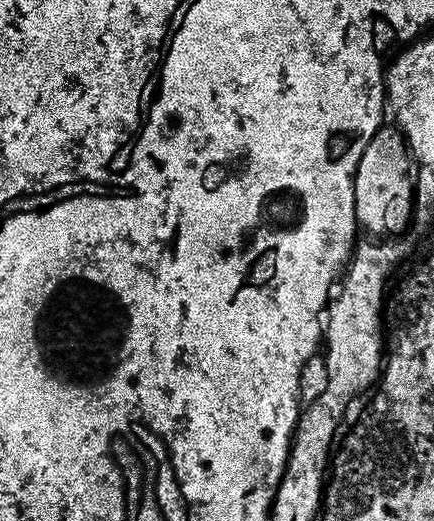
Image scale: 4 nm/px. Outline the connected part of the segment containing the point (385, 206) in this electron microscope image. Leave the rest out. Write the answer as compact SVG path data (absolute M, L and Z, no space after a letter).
M383 124L363 150L353 177L355 212L358 225L364 231L366 229L373 233L370 235L381 236L387 228L406 227L412 219L415 186L410 174L411 162L408 154L404 134L393 124Z

